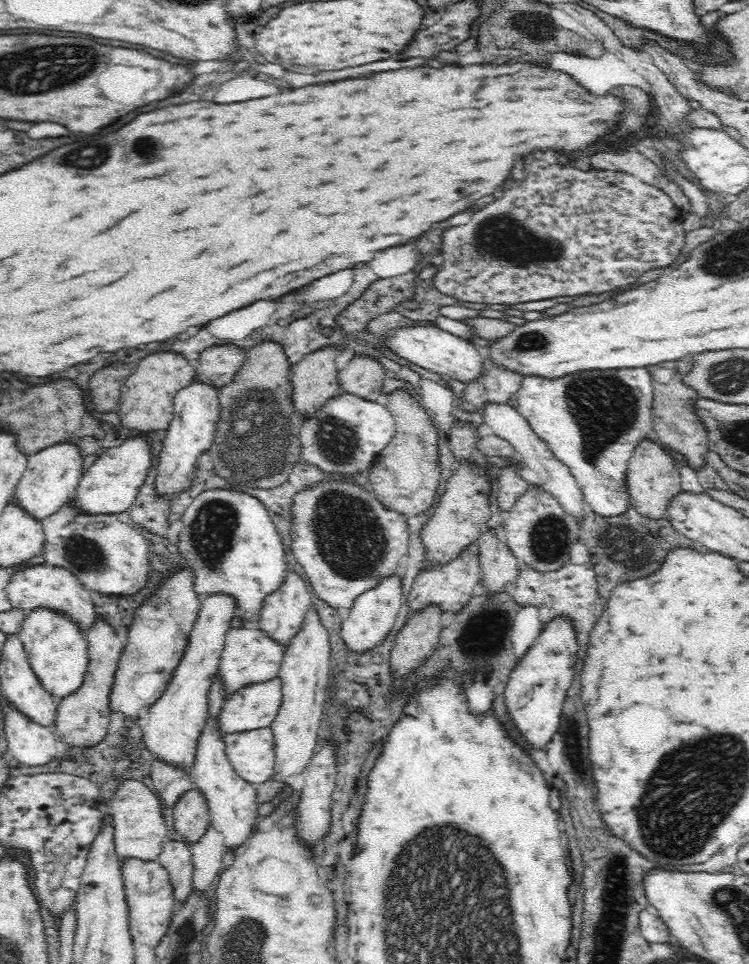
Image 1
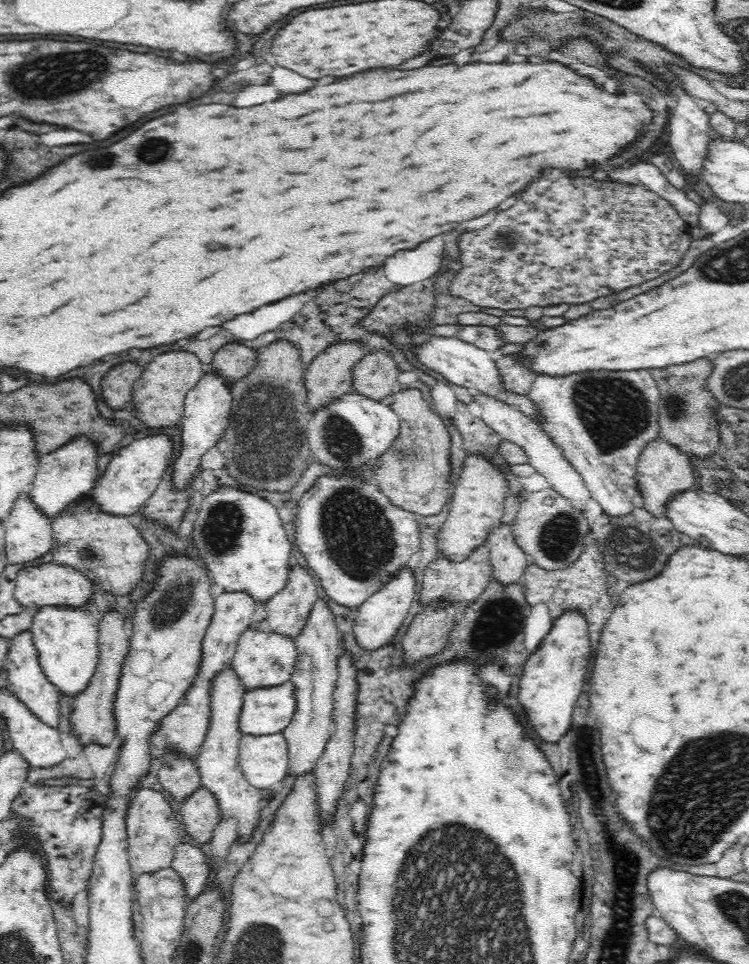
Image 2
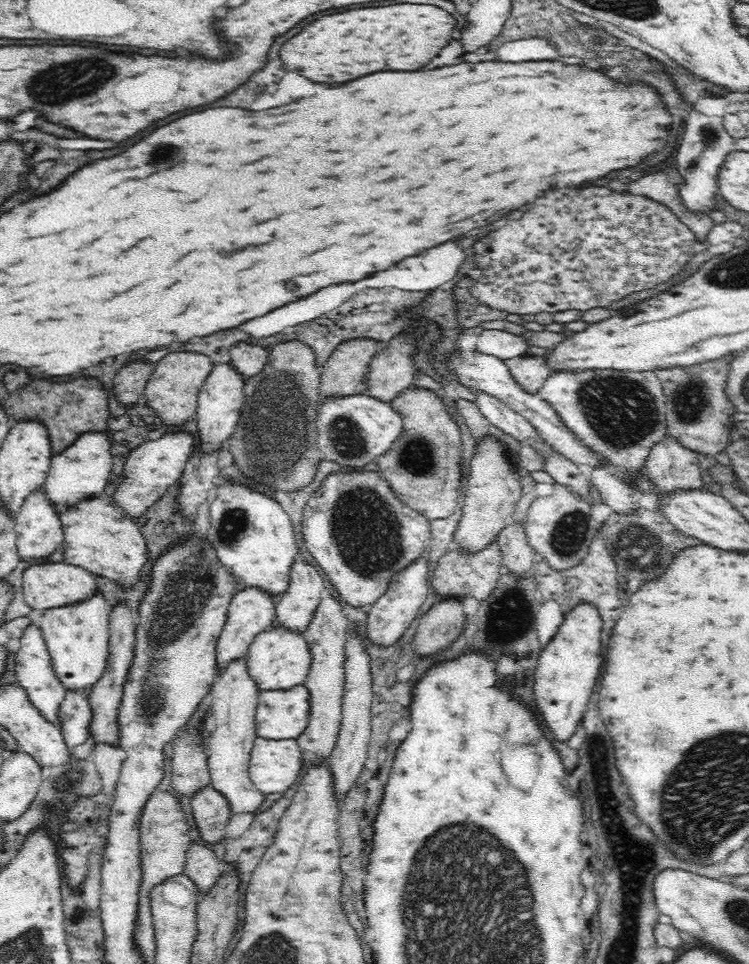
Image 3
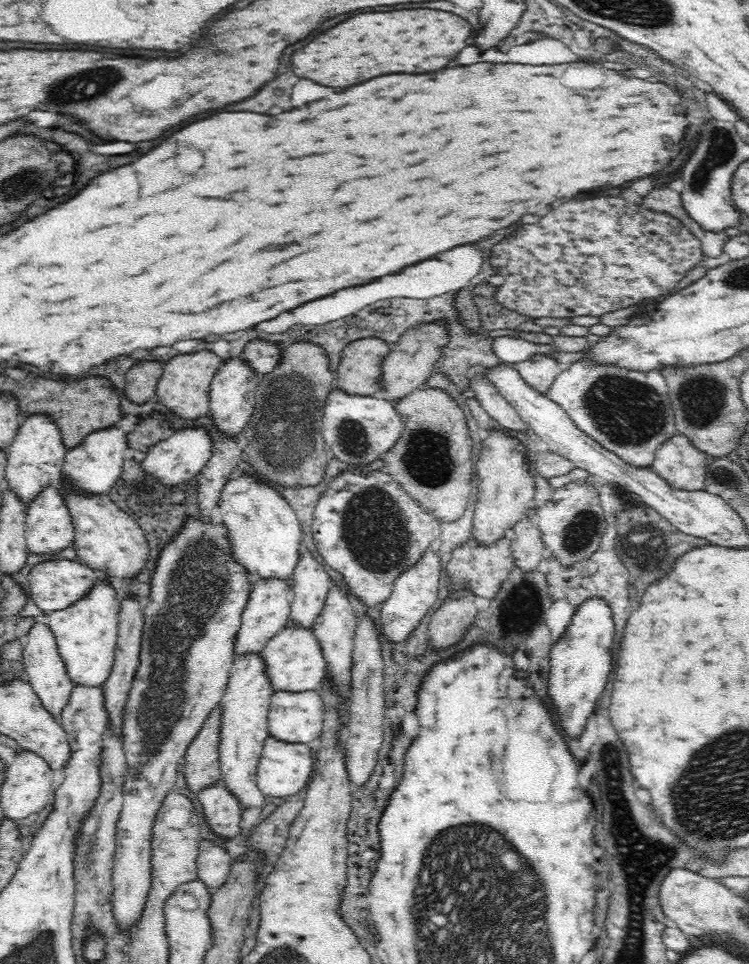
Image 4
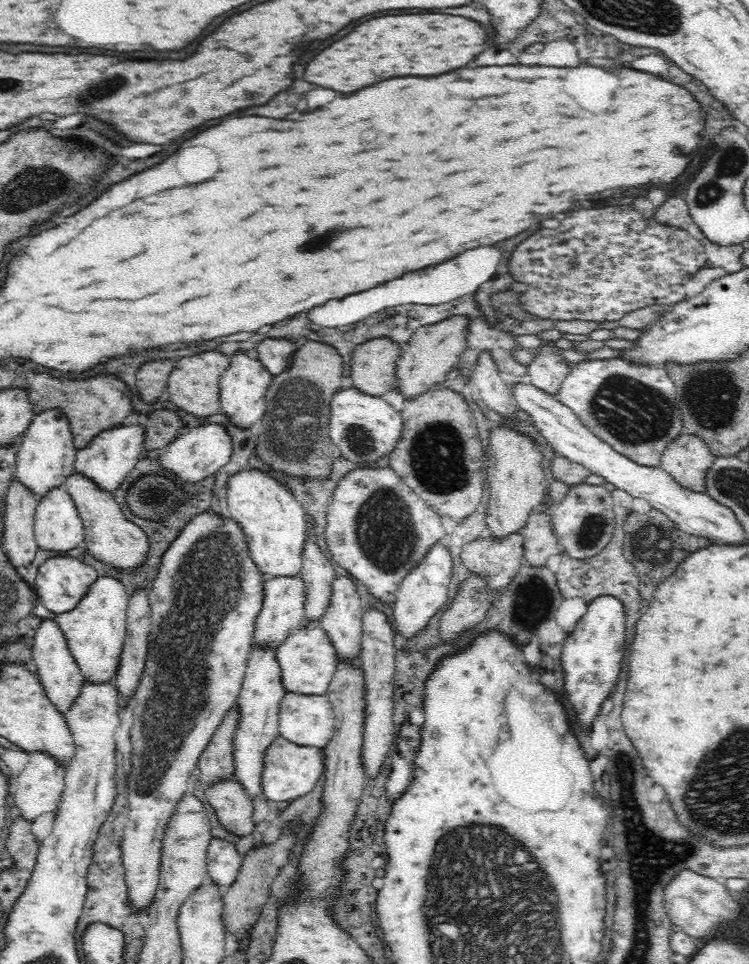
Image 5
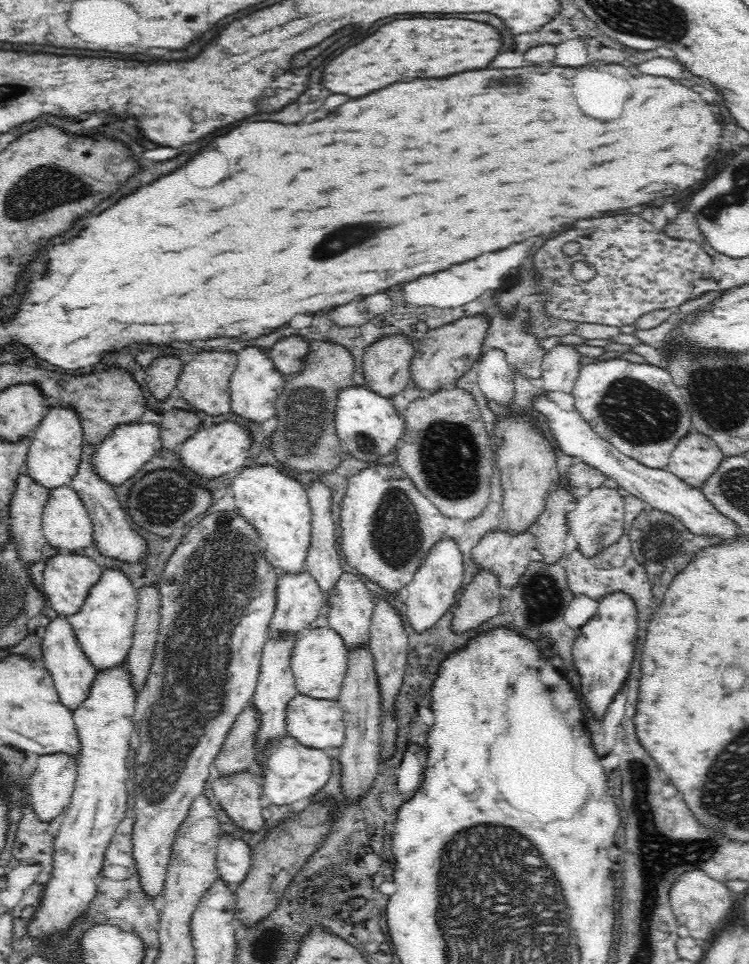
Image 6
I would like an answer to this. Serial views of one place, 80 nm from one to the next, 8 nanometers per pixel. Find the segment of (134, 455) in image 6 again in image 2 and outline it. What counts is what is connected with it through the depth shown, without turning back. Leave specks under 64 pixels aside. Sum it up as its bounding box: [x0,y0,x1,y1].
[26,436,98,520]

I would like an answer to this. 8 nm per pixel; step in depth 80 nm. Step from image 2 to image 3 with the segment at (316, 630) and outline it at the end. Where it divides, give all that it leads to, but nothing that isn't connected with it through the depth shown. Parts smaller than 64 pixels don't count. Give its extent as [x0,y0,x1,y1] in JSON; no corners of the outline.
[292,595,353,771]

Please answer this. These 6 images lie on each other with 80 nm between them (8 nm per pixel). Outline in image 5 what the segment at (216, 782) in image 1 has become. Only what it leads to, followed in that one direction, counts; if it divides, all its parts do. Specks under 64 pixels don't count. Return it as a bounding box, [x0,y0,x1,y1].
[231,648,285,802]

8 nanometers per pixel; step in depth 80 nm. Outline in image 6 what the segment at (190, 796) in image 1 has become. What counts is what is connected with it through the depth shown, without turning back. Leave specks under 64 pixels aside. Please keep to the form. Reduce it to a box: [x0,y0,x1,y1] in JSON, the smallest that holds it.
[210,771,268,832]

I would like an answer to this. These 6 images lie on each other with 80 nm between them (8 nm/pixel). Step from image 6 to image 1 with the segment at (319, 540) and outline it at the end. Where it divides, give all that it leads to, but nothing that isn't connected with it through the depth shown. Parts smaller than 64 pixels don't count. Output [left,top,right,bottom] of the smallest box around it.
[256,569,311,647]

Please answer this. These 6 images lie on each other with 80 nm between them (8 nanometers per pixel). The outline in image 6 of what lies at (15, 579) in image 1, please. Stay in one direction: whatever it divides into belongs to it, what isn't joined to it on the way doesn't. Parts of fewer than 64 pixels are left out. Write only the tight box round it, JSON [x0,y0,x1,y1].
[41,552,102,617]

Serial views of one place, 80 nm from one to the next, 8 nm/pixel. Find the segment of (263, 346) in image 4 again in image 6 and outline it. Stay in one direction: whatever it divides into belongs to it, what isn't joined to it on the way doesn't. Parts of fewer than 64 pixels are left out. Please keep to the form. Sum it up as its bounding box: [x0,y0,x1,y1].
[265,335,308,374]

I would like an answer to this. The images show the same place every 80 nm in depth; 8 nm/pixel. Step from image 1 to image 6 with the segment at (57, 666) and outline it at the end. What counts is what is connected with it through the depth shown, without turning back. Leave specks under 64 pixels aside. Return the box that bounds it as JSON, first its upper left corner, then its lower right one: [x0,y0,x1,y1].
[58,569,137,674]

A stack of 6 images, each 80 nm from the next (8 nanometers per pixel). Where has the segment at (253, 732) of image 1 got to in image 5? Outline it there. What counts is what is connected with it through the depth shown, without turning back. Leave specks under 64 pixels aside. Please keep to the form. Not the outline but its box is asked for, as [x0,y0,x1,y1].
[262,737,323,801]

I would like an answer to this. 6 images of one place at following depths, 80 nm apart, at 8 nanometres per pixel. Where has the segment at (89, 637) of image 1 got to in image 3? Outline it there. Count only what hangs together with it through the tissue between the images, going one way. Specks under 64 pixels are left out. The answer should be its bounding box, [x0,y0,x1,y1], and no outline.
[86,603,137,747]

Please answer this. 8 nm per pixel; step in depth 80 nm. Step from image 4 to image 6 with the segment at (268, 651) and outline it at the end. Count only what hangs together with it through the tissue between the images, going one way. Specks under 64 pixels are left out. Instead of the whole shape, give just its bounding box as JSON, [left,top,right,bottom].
[289,628,348,699]

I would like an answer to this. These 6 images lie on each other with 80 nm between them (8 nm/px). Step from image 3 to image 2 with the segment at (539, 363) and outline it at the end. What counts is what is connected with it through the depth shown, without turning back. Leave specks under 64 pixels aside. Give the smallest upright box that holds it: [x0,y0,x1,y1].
[493,354,540,394]

